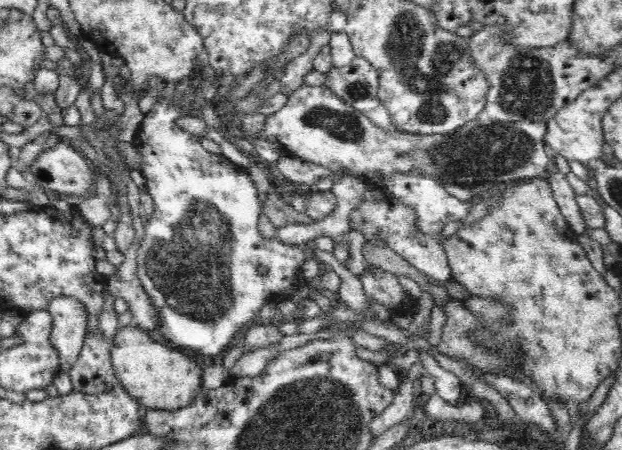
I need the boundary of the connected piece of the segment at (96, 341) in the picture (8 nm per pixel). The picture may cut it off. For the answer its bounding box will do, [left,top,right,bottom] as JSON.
[69,328,120,395]

